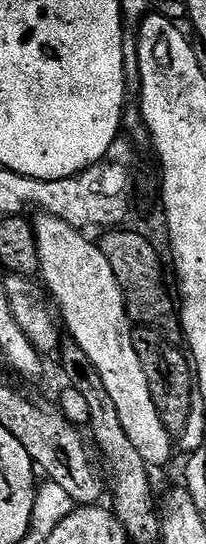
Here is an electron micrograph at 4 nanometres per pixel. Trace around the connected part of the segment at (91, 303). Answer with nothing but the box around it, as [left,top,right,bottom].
[33,213,173,468]

